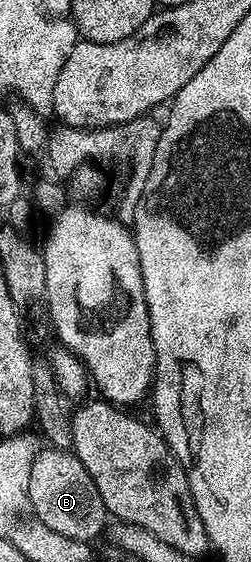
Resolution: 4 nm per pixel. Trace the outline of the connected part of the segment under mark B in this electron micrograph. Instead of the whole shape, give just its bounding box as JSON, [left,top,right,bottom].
[29,447,109,541]

